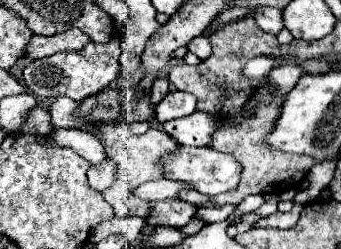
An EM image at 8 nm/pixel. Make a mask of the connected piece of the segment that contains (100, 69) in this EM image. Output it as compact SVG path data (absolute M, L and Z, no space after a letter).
M113 37L109 43L91 43L91 47L83 51L65 51L65 53L55 53L51 57L43 57L37 61L31 61L25 71L23 79L27 89L41 97L41 99L51 99L51 97L71 97L73 101L81 101L83 97L95 95L101 89L105 89L111 81L115 81L121 73L121 63L119 63L119 37Z

